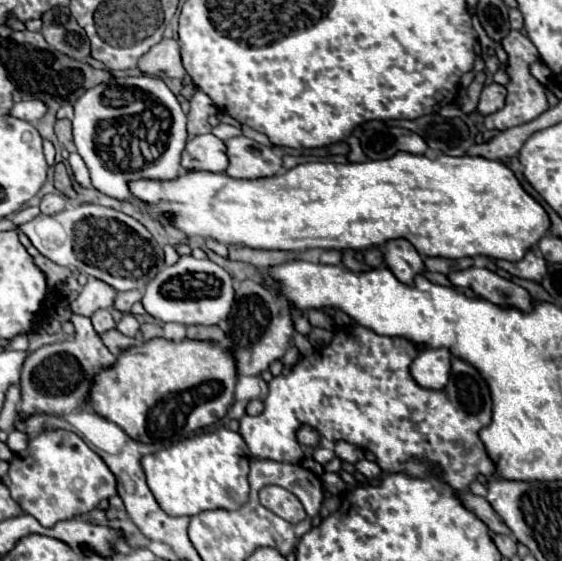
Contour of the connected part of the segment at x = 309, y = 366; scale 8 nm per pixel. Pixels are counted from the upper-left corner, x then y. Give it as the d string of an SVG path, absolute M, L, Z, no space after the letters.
M359 323L337 329L325 349L301 357L287 375L277 375L269 381L263 413L255 417L241 417L239 433L249 445L253 457L299 463L303 455L299 455L295 431L305 423L315 427L321 437L329 441L347 441L355 447L371 451L377 457L379 467L383 467L387 473L405 473L415 479L435 475L455 491L469 491L469 483L477 475L491 477L495 473L495 465L487 457L479 437L479 431L491 423L493 415L489 385L473 365L455 357L447 387L443 391L427 391L419 387L409 373L409 365L417 355L415 343L405 337L383 337Z

